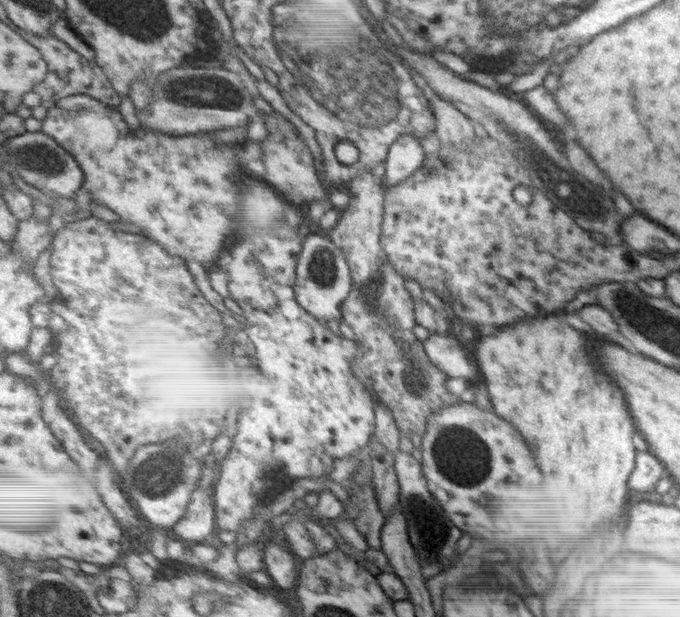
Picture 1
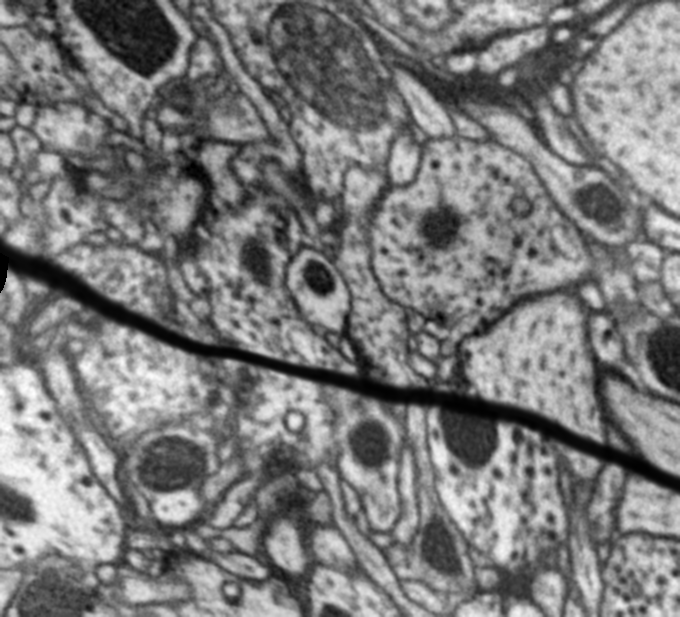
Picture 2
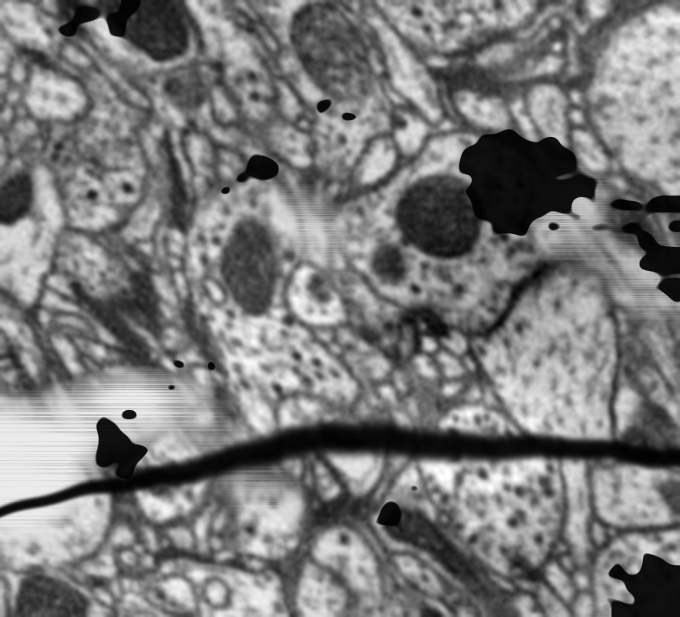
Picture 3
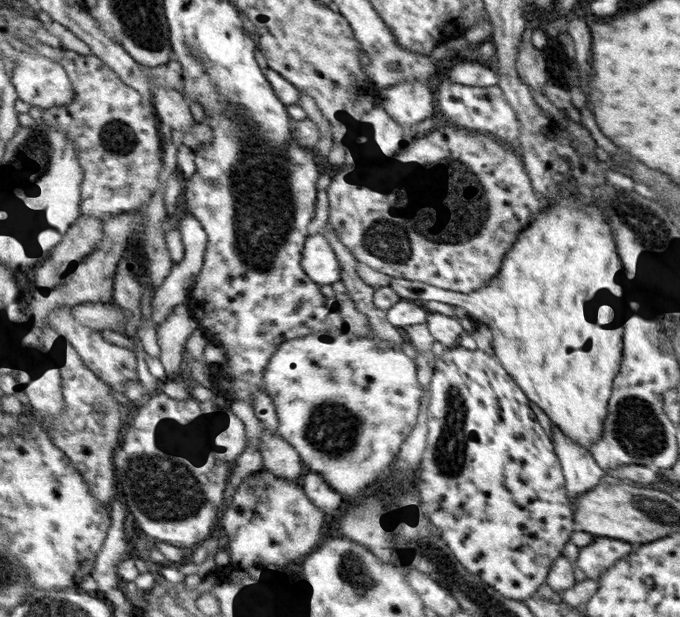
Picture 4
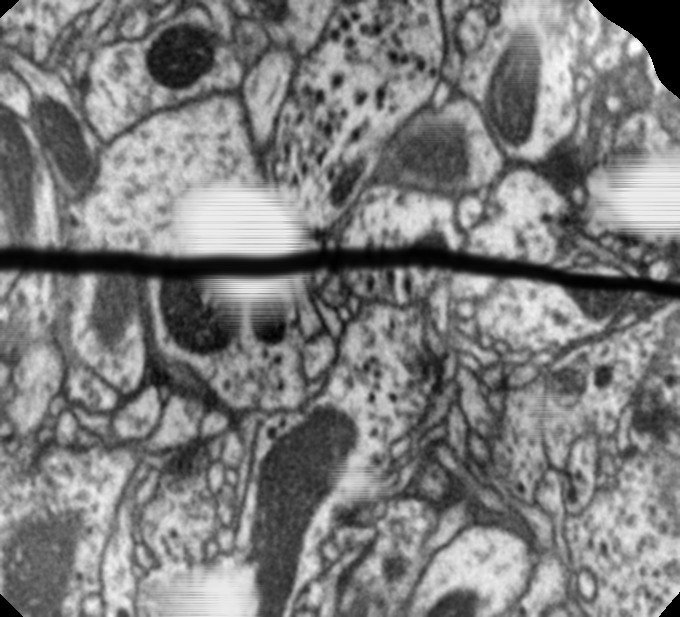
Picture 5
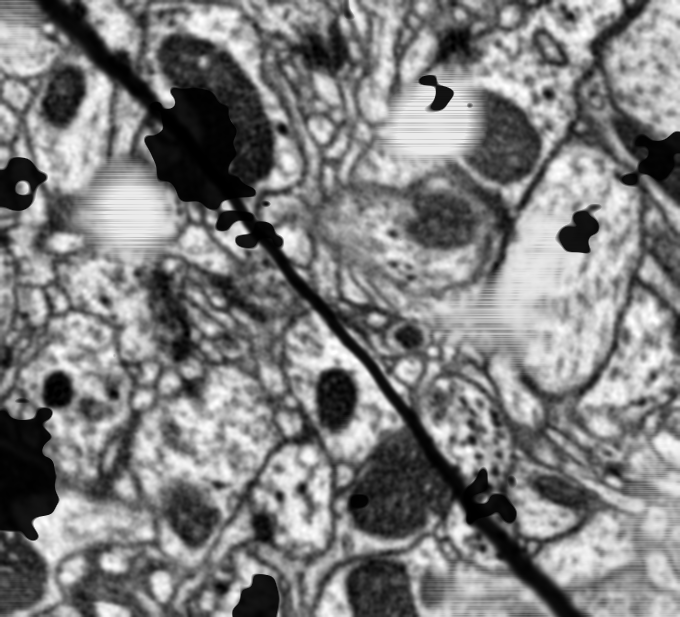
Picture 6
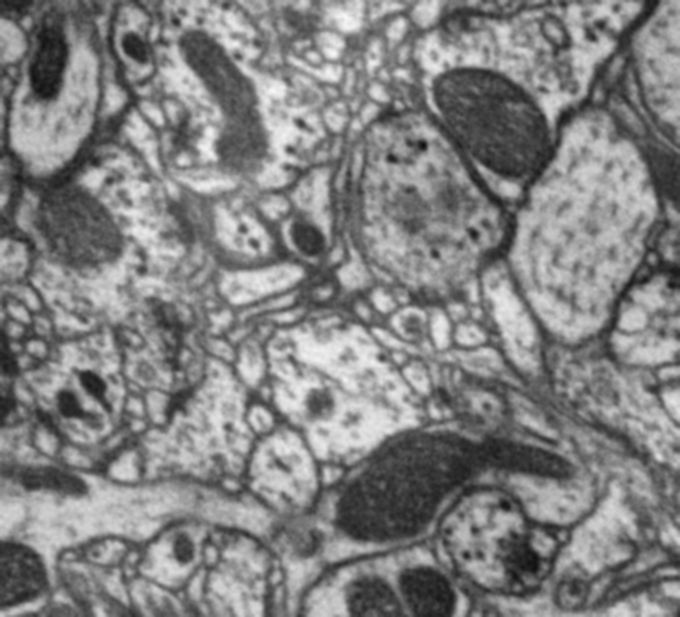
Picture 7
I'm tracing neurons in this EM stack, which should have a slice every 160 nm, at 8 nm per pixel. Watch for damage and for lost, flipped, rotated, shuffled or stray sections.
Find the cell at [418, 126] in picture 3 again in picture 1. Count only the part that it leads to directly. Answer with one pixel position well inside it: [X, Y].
[407, 156]

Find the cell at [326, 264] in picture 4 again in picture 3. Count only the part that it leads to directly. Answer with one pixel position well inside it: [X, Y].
[313, 298]

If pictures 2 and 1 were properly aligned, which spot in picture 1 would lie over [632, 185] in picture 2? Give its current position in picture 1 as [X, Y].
[633, 191]

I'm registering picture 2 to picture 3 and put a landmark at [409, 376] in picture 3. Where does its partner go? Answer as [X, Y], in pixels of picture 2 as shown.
[393, 361]

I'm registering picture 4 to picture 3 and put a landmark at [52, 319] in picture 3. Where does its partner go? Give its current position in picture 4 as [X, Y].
[46, 317]

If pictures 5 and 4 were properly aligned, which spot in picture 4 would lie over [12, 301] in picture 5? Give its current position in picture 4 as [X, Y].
[567, 63]

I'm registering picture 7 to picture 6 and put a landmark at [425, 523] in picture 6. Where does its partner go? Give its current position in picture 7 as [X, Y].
[417, 536]

